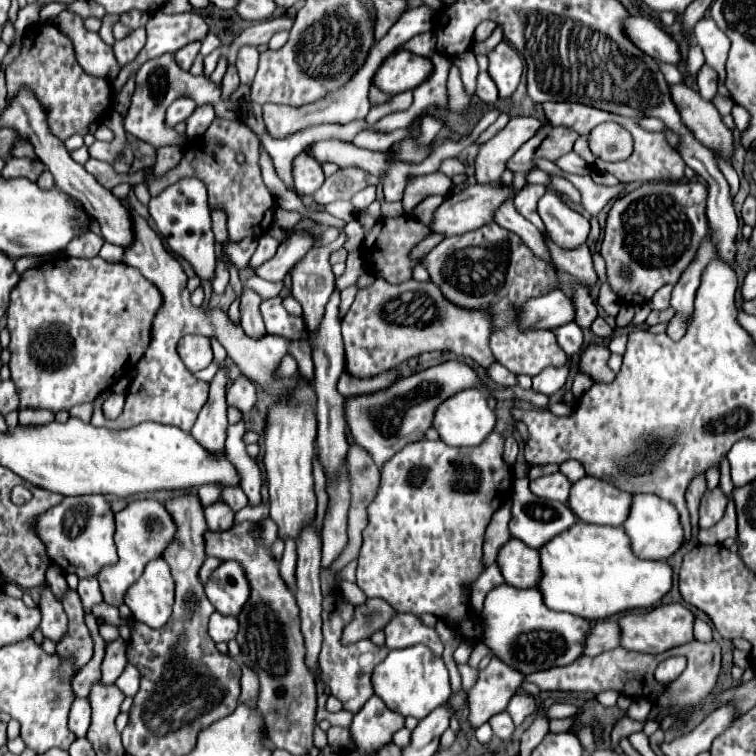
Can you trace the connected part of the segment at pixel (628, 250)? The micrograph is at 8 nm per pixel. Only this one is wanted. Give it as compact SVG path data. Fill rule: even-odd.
M699 181L645 183L615 199L611 211L607 213L605 237L599 253L607 263L609 285L619 299L643 305L657 289L679 281L709 231L705 201L707 185ZM621 267L627 267L631 275L625 277Z

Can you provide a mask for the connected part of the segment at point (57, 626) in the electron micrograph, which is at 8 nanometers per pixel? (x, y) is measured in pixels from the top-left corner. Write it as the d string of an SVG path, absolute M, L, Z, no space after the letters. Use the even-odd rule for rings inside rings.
M47 587L43 589L39 609L43 613L43 619L41 619L43 635L53 643L59 643L59 639L67 633L67 615L63 611L63 605L53 597L53 593Z

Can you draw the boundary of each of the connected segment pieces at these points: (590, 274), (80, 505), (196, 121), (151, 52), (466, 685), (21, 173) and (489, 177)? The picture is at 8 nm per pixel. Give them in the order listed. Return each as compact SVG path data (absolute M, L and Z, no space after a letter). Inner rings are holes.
M545 239L551 257L555 261L555 267L559 271L571 273L573 277L577 277L579 281L583 281L587 287L595 287L597 283L597 273L593 269L593 261L591 261L591 251L587 249L587 245L581 245L573 251L561 249L559 245L555 245L551 239Z
M77 495L65 497L59 505L47 509L43 515L35 515L31 521L35 533L43 541L47 555L65 573L77 573L79 577L97 575L101 567L117 561L113 543L115 513L105 495Z
M211 105L197 107L197 111L185 121L185 125L187 125L187 135L189 135L191 139L201 137L201 135L207 131L207 127L211 125L213 119L215 119L215 111L211 109Z
M159 10L151 14L147 22L147 43L137 55L137 59L129 63L121 71L121 75L117 75L119 83L115 85L115 89L121 91L129 73L139 69L139 65L145 63L147 59L155 59L165 53L175 53L187 43L201 41L207 33L209 33L209 25L197 13L189 11L189 13L167 15Z
M457 664L462 678L462 687L468 692L477 680L479 670L471 668L468 664Z
M13 157L9 163L5 163L3 167L3 177L11 179L11 177L27 177L31 181L37 181L39 175L45 171L43 163L39 159L27 159L27 157Z
M513 117L495 137L485 141L479 147L477 153L477 181L479 183L489 183L489 181L499 181L501 173L505 171L507 159L523 145L527 143L537 129L543 123L535 117Z

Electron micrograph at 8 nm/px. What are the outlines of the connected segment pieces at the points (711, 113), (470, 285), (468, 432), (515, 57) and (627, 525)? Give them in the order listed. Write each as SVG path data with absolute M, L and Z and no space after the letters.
M681 83L671 85L671 99L681 115L683 125L695 135L695 139L729 159L733 153L733 137L723 125L715 105L711 101L703 101L697 91Z
M487 223L475 231L445 237L433 251L423 259L431 281L437 283L443 295L459 307L483 307L491 309L495 317L495 333L491 335L491 351L495 359L515 375L539 375L547 367L563 367L567 355L557 345L551 331L519 331L515 315L519 305L529 297L543 295L557 287L555 269L537 259L523 241L499 227L497 223Z
M465 389L453 395L451 399L443 401L435 411L433 419L433 427L439 431L441 441L453 447L475 447L483 443L483 439L495 429L495 423L497 423L495 411L487 405L487 397L479 389Z
M505 39L493 51L489 51L487 57L489 57L489 75L499 89L499 97L509 99L515 93L517 85L521 83L523 59Z
M635 495L631 511L623 523L623 531L631 539L631 549L639 559L667 559L683 545L683 529L675 507L657 495Z

